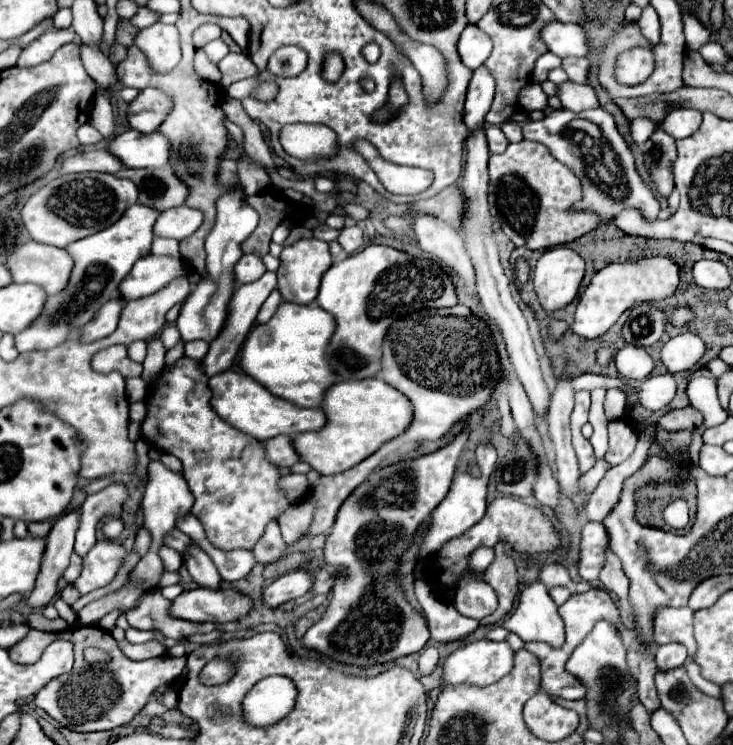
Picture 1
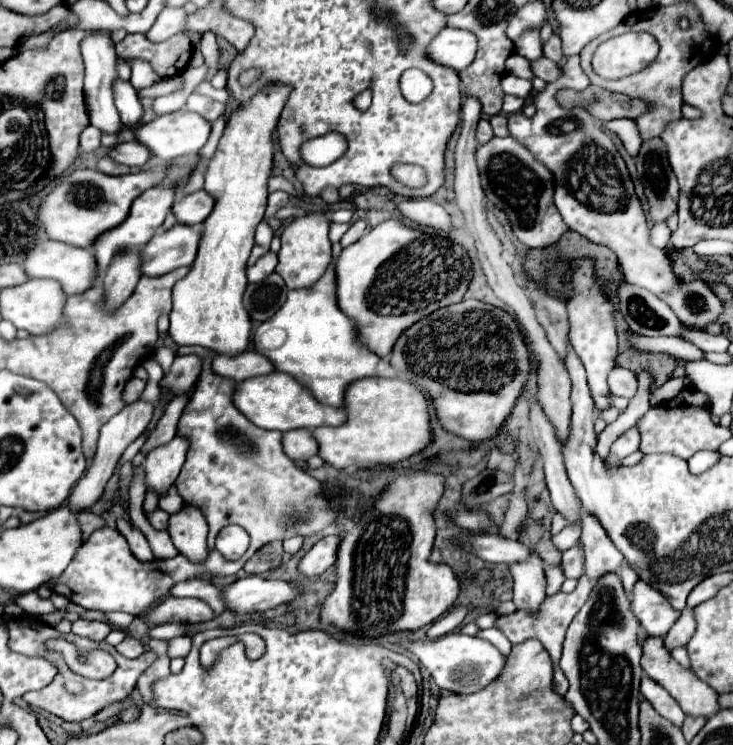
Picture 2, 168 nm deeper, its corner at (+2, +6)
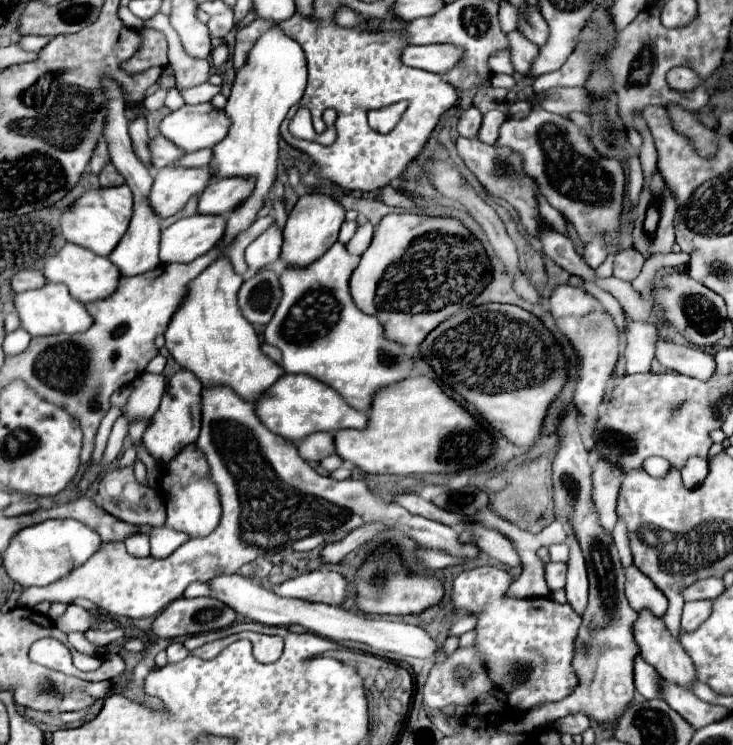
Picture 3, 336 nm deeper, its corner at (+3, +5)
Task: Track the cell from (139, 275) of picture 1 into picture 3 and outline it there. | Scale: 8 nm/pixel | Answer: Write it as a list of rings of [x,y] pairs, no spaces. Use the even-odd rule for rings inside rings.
[[[189,216],[161,230],[161,264],[193,262],[215,248],[225,230],[225,216]]]

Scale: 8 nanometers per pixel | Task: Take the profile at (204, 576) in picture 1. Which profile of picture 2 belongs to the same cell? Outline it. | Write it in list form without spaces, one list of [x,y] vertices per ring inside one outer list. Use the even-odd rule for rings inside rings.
[[[184,503],[184,507],[170,515],[168,521],[168,533],[174,543],[174,547],[186,555],[190,561],[204,561],[208,555],[206,547],[206,535],[208,535],[208,525],[204,513],[194,507]]]

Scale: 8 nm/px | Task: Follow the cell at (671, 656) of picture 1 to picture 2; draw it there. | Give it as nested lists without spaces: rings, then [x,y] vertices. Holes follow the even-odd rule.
[[[686,607],[682,611],[682,617],[672,625],[672,629],[668,631],[668,635],[664,637],[664,645],[666,649],[674,649],[680,645],[686,645],[690,641],[690,637],[696,631],[696,621],[694,621],[694,609]]]

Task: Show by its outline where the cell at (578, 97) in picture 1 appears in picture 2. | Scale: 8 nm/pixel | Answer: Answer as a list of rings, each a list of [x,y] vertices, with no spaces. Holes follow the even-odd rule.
[[[540,57],[536,61],[530,61],[530,67],[532,67],[532,73],[544,81],[554,81],[558,75],[560,75],[560,67],[558,63],[550,61],[548,57]]]

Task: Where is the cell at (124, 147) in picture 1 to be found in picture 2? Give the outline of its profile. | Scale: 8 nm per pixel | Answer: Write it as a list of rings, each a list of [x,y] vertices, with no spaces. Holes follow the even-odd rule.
[[[174,111],[174,113],[168,113],[168,115],[156,117],[154,121],[146,123],[146,125],[136,127],[134,133],[136,133],[136,139],[140,143],[144,143],[156,157],[170,161],[174,157],[198,153],[206,145],[208,137],[210,137],[210,129],[212,129],[210,121],[204,119],[202,115],[192,113],[192,111]]]

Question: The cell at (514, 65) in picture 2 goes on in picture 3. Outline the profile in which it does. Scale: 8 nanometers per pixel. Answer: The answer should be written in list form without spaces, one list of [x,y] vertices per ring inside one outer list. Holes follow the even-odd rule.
[[[499,50],[499,52],[495,52],[495,54],[489,58],[489,68],[491,68],[495,74],[513,74],[515,68],[513,68],[513,64],[511,64],[509,50]]]

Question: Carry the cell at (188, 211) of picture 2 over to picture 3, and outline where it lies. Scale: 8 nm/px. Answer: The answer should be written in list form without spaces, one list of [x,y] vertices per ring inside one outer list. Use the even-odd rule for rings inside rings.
[[[223,178],[221,182],[211,182],[199,196],[197,214],[223,216],[229,210],[233,210],[241,200],[245,200],[245,196],[249,196],[251,190],[253,180],[247,178]]]

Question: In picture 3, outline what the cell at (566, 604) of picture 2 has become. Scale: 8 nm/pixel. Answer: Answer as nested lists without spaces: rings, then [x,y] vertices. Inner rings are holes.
[[[479,566],[465,570],[453,582],[453,606],[455,610],[467,610],[479,614],[479,622],[475,626],[477,630],[475,642],[479,650],[485,654],[485,660],[489,662],[493,682],[497,682],[499,688],[511,692],[509,694],[511,706],[519,710],[529,710],[529,706],[535,706],[537,702],[555,702],[569,696],[575,690],[577,678],[571,668],[571,656],[573,656],[573,638],[577,634],[581,618],[568,603],[560,604],[546,597],[507,598],[505,592],[509,584],[511,576],[497,566]]]

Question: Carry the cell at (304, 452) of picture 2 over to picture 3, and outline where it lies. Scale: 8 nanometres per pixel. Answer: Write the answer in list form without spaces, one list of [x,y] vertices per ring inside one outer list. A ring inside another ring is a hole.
[[[313,432],[299,442],[297,452],[305,462],[319,462],[321,458],[335,452],[333,450],[333,436],[329,432]]]

